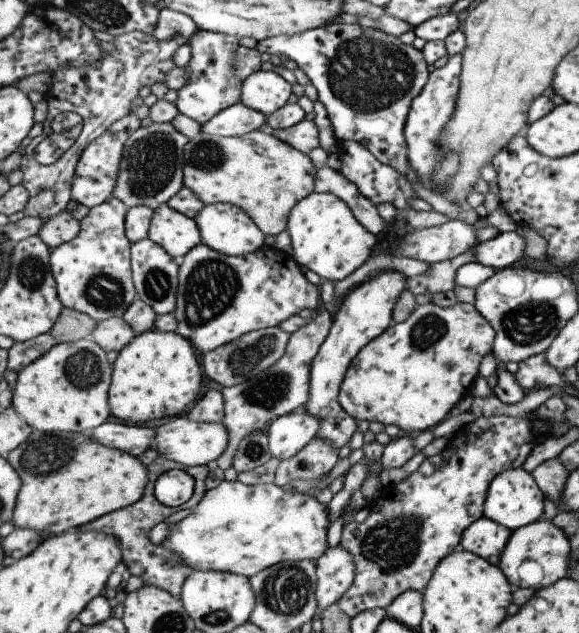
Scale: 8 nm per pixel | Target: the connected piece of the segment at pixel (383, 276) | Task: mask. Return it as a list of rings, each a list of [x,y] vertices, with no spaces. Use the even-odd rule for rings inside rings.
[[[384,270],[372,274],[372,278],[365,283],[356,285],[354,291],[349,291],[348,296],[338,309],[333,318],[333,327],[326,342],[322,345],[317,358],[314,359],[310,369],[310,400],[304,407],[306,413],[320,419],[320,439],[330,441],[336,449],[340,449],[350,443],[352,435],[358,429],[358,422],[341,405],[341,392],[345,384],[347,373],[353,366],[354,359],[374,339],[385,334],[394,324],[394,307],[397,307],[398,299],[402,291],[408,288],[409,279],[398,270]]]

